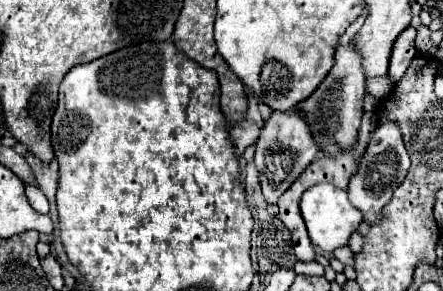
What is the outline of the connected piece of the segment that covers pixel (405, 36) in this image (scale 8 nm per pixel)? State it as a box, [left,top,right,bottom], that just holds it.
[388,27,418,83]

